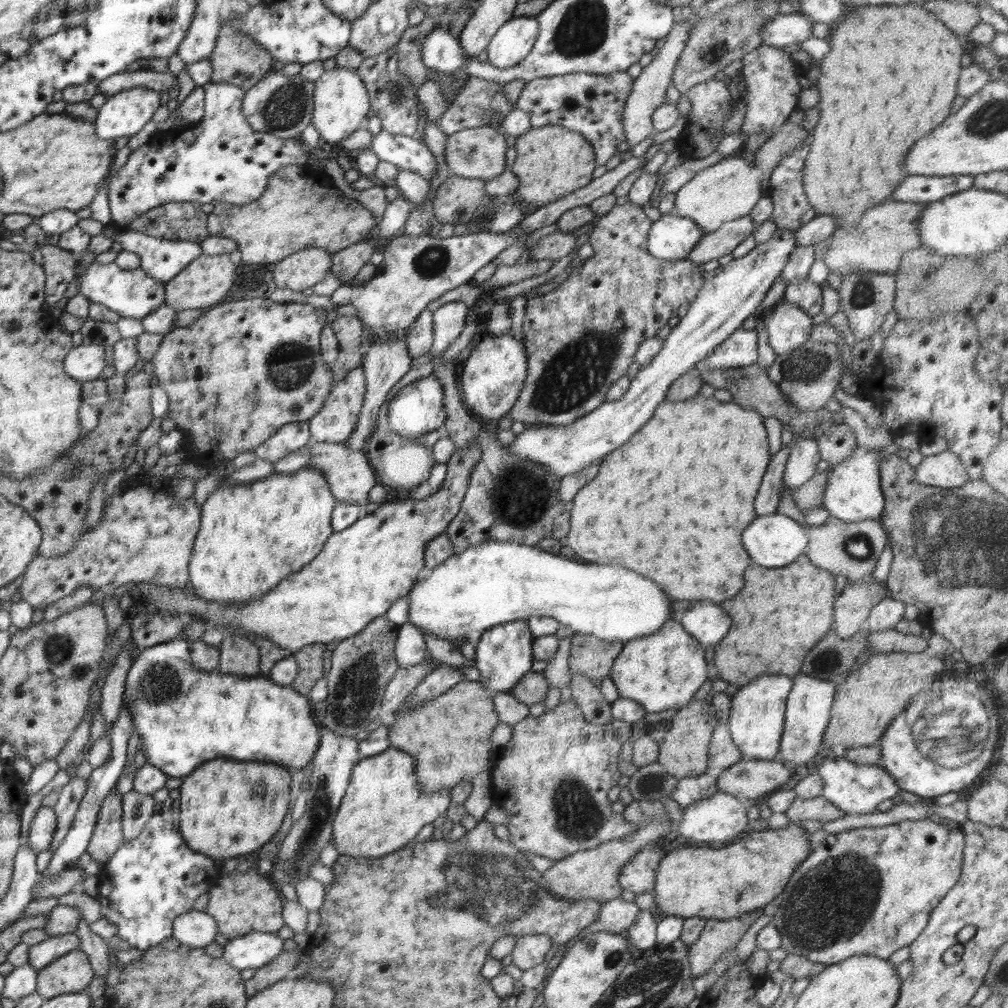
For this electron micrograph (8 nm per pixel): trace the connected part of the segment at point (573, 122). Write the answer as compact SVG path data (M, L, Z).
M627 71L606 75L580 72L535 78L525 82L517 108L527 112L534 128L556 125L575 130L591 143L595 166L604 166L612 156L619 155L616 145L625 140L623 112L633 82Z

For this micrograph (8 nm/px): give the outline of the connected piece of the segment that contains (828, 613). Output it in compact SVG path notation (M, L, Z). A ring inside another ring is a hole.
M804 553L779 569L748 568L740 594L722 604L724 612L732 618L732 628L715 647L717 676L738 688L764 675L795 677L801 672L802 660L810 648L831 630L837 587L836 576L812 564Z

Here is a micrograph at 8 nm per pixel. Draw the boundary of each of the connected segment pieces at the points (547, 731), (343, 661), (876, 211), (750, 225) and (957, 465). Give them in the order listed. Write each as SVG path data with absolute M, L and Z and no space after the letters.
M566 701L565 703L559 703L551 710L546 710L541 716L532 717L528 715L524 720L511 725L513 733L511 739L505 744L504 751L502 752L501 759L498 760L496 768L493 769L493 787L490 793L490 798L493 804L500 808L504 808L510 815L510 822L508 823L508 840L523 852L532 852L540 856L545 856L554 861L558 861L571 854L580 852L581 850L588 850L596 848L608 841L616 841L623 839L629 834L632 834L637 825L634 825L627 821L622 815L614 814L611 809L611 802L608 798L608 791L617 785L620 780L621 772L618 770L619 754L621 751L622 742L613 737L612 729L610 725L593 725L587 721L581 708L573 701Z
M384 614L373 618L358 634L338 642L331 654L331 668L325 675L328 696L325 699L324 727L335 733L354 737L368 724L381 718L384 691L399 668L394 660L394 653L400 627Z
M884 202L870 208L851 229L836 229L827 240L824 264L838 276L856 271L892 273L898 270L902 255L921 246L919 218L928 202Z
M748 214L739 219L725 222L714 232L704 235L688 253L687 259L701 266L711 260L718 260L731 252L755 229L752 217Z
M948 450L936 456L924 457L915 467L915 481L926 486L956 488L970 480L958 456Z

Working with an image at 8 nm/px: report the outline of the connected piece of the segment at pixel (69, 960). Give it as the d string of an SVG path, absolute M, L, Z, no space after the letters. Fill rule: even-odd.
M80 950L64 954L38 972L37 992L44 1001L83 991L95 978L88 955Z

